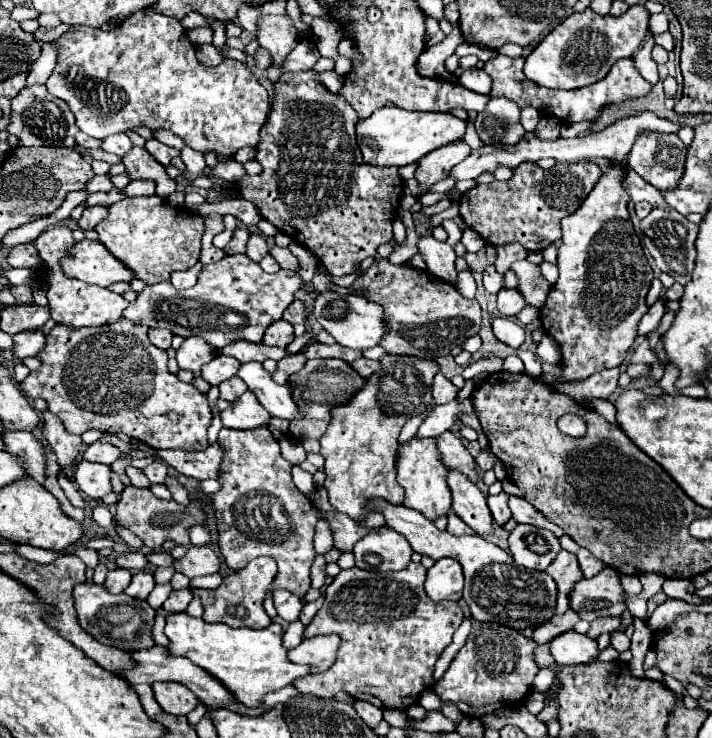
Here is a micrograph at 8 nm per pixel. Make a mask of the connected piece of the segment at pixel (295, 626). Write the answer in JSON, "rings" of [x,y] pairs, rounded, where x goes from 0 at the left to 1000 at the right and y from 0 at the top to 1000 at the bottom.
{"rings":[[[417,840],[416,843],[412,843],[406,846],[399,862],[397,862],[397,874],[402,879],[407,881],[421,870],[424,870],[426,864],[426,856],[427,856],[427,847],[421,843],[421,840]]]}

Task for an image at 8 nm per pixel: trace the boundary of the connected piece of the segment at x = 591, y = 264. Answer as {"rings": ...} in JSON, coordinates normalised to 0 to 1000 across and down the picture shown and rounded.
{"rings":[[[857,217],[857,230],[846,236],[840,249],[831,255],[820,276],[801,293],[787,298],[789,306],[789,331],[784,336],[784,366],[787,377],[772,390],[767,412],[758,420],[758,434],[764,450],[784,461],[789,474],[789,509],[792,515],[823,515],[826,509],[846,504],[851,499],[865,499],[876,491],[882,472],[893,461],[893,442],[899,431],[910,423],[907,396],[916,382],[916,363],[904,350],[902,333],[885,301],[882,274],[885,266],[876,255],[879,220]]]}

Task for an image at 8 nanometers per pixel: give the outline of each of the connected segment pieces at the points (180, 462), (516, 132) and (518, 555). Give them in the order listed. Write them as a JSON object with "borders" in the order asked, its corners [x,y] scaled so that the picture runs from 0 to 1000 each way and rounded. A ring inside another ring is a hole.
{"borders":[[[[306,602],[292,604],[284,612],[261,612],[261,610],[222,610],[222,621],[228,621],[236,631],[242,631],[250,642],[289,650],[306,648],[306,629],[312,623],[312,607]]],[[[688,133],[683,146],[669,157],[669,179],[680,195],[725,195],[736,187],[730,171],[730,146],[711,133]]],[[[725,710],[713,726],[713,740],[722,762],[742,772],[767,772],[787,748],[784,729],[747,710]]]]}

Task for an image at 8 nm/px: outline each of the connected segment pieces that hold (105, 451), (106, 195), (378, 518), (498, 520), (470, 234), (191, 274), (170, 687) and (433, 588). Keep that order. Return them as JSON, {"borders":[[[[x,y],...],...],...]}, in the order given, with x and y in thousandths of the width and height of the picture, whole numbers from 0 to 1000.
{"borders":[[[[132,599],[115,612],[115,618],[121,623],[143,626],[143,629],[157,629],[166,621],[166,615],[169,615],[169,610],[160,602],[152,602],[152,599]]],[[[157,255],[152,260],[135,260],[135,263],[126,263],[124,271],[121,271],[121,279],[135,279],[135,276],[160,276],[166,271],[171,271],[174,263],[166,257],[166,255]]],[[[520,694],[517,695],[510,707],[506,710],[506,713],[510,714],[518,714],[518,715],[532,715],[534,713],[541,711],[539,701],[537,699],[537,695],[534,694]]],[[[705,667],[699,672],[685,672],[685,686],[691,694],[694,710],[699,710],[699,713],[708,713],[716,705],[716,688],[711,683],[711,672],[713,672],[711,667]]],[[[654,309],[654,312],[652,312],[649,331],[654,333],[654,339],[657,339],[657,341],[671,341],[674,336],[680,336],[680,333],[683,333],[683,328],[680,328],[680,325],[666,314],[666,312],[660,312],[660,309]]],[[[278,355],[278,358],[272,358],[267,366],[258,366],[258,369],[244,369],[244,371],[242,371],[242,377],[239,377],[239,382],[242,382],[242,388],[244,388],[247,393],[261,393],[261,390],[270,390],[270,388],[275,385],[275,379],[278,379],[281,366],[284,366],[284,358]]],[[[216,924],[213,935],[216,935],[219,951],[228,957],[228,962],[242,970],[261,970],[281,954],[281,949],[256,927]]],[[[618,756],[598,783],[598,802],[607,813],[646,813],[652,797],[649,767],[635,756]]]]}

